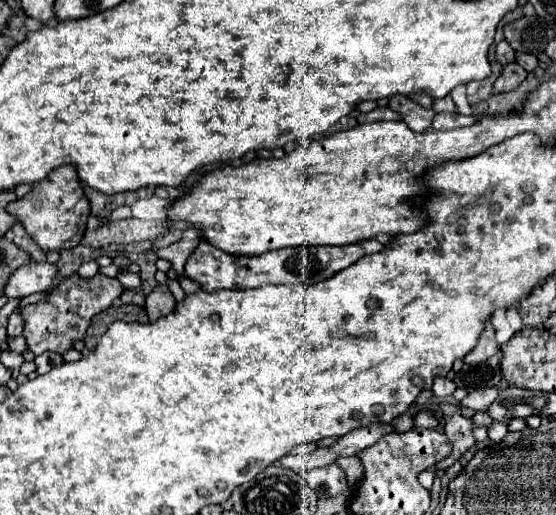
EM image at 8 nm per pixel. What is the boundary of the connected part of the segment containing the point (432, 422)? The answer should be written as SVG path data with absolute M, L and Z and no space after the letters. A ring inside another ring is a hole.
M420 411L414 419L415 427L435 429L438 425L438 420L430 411Z

